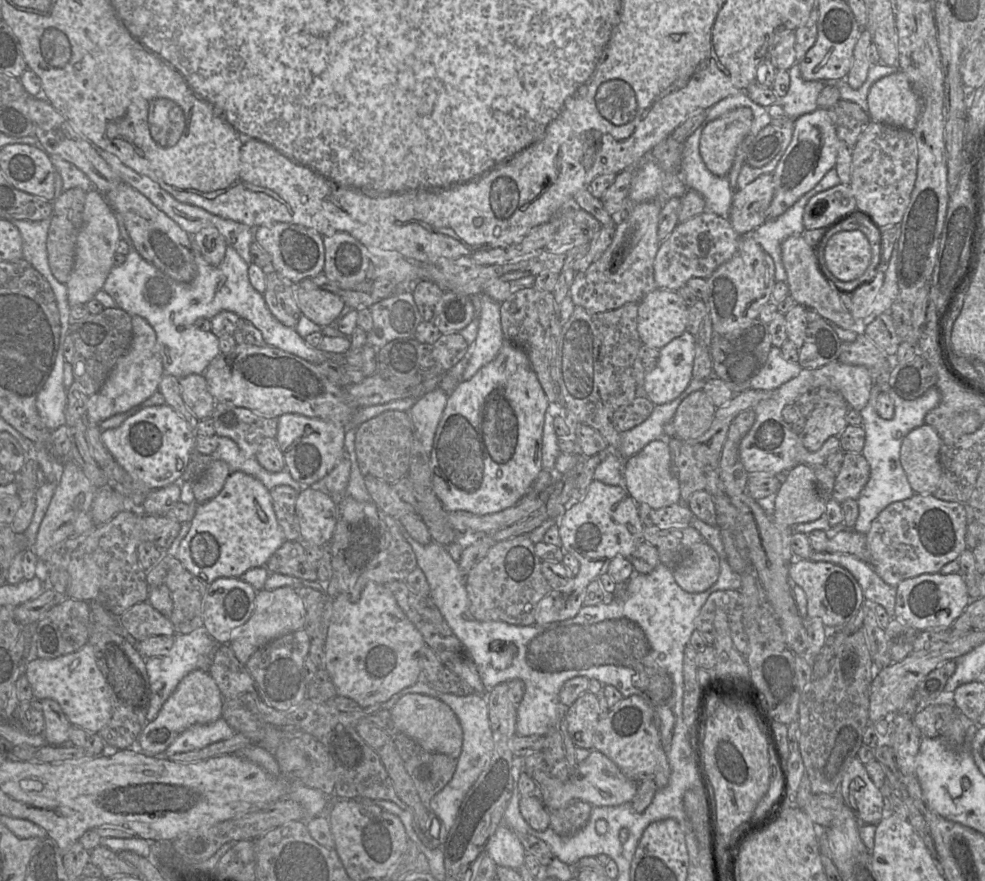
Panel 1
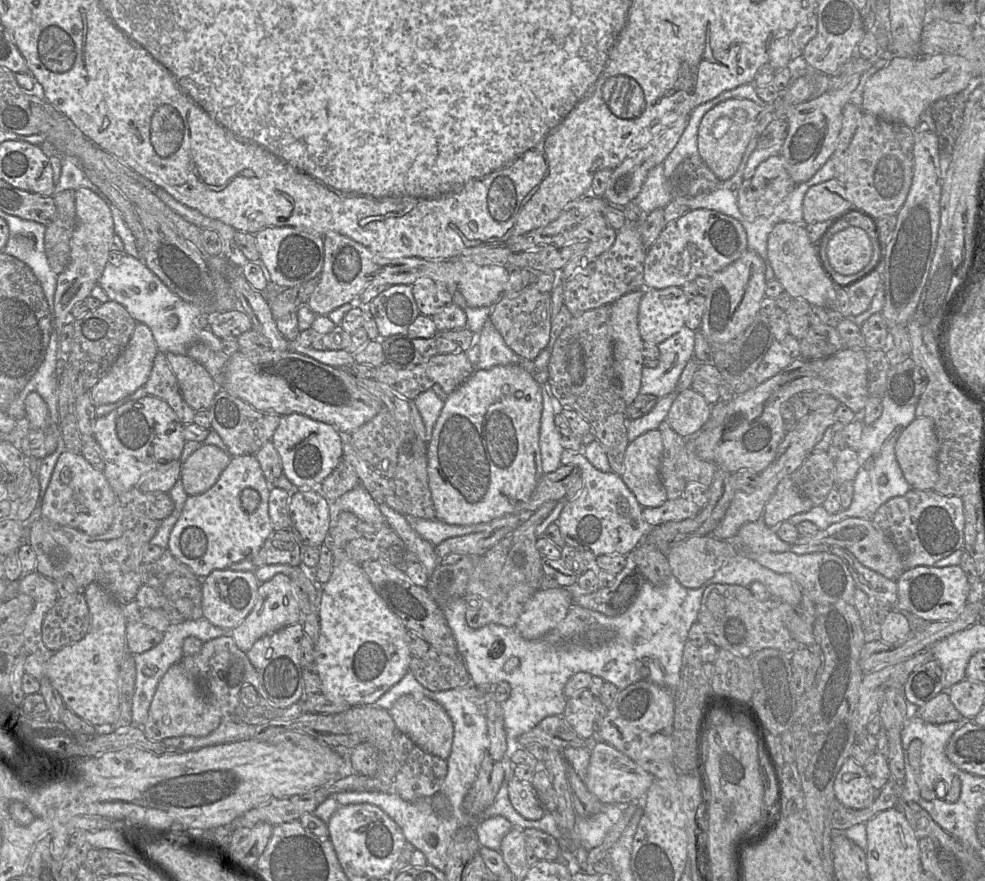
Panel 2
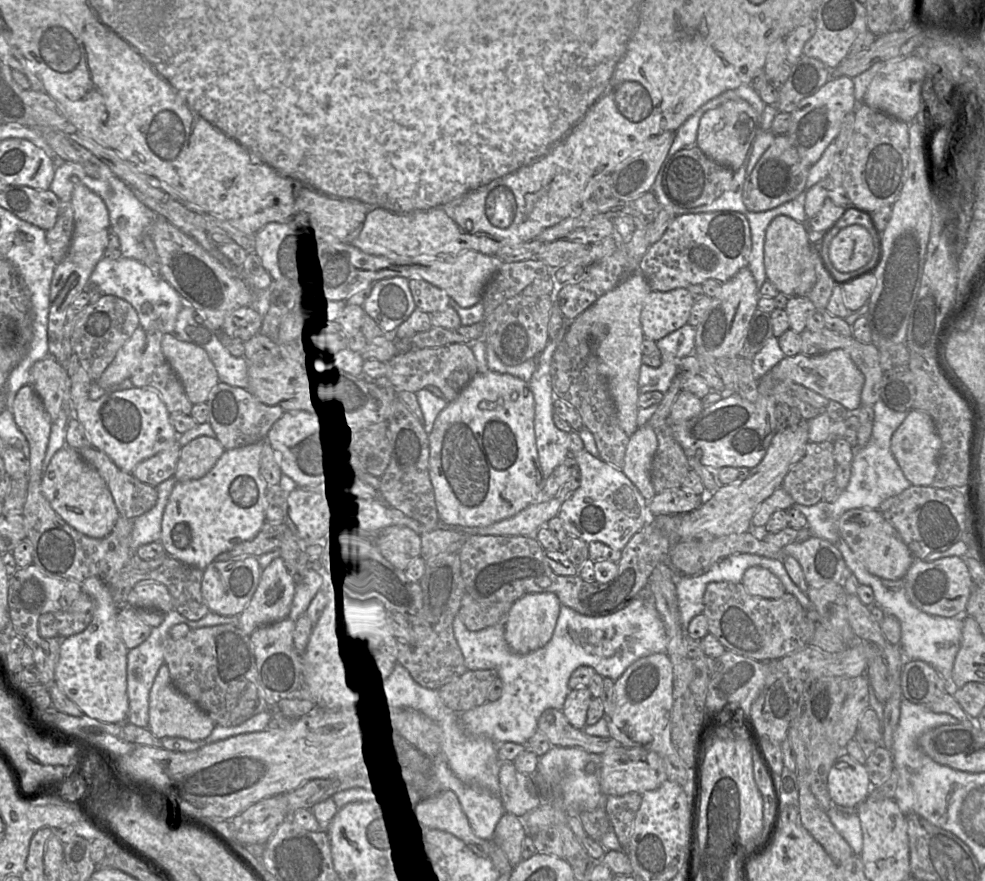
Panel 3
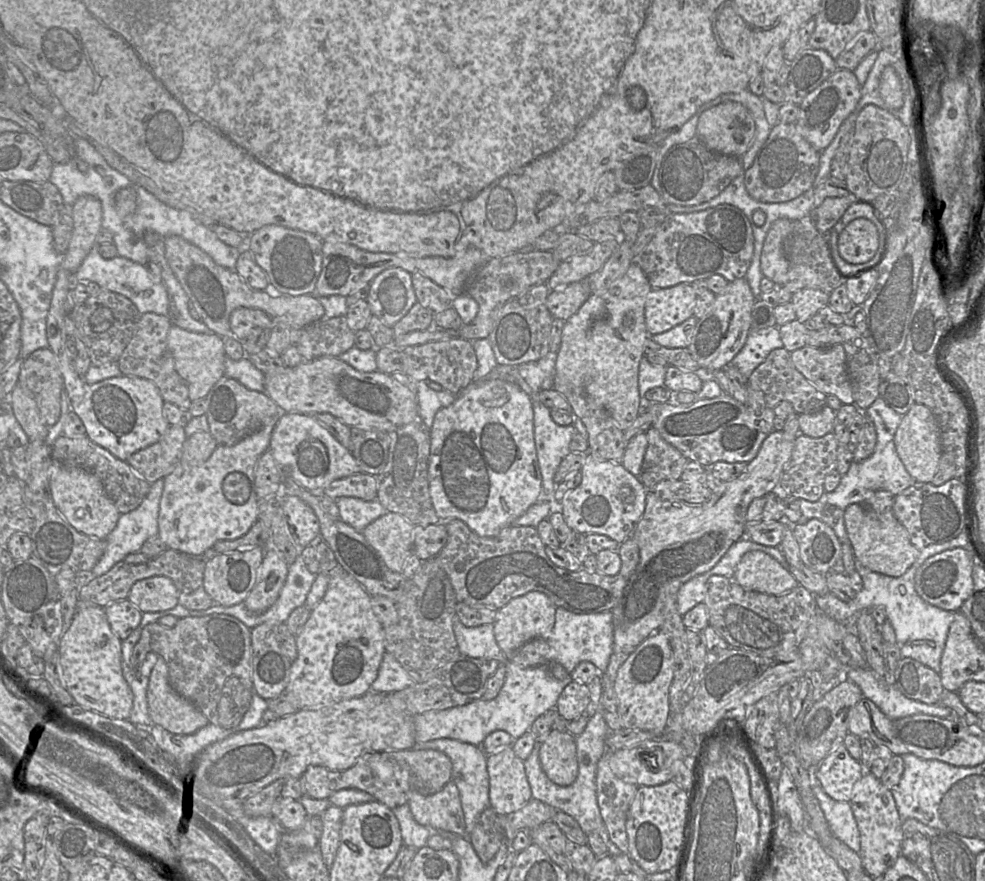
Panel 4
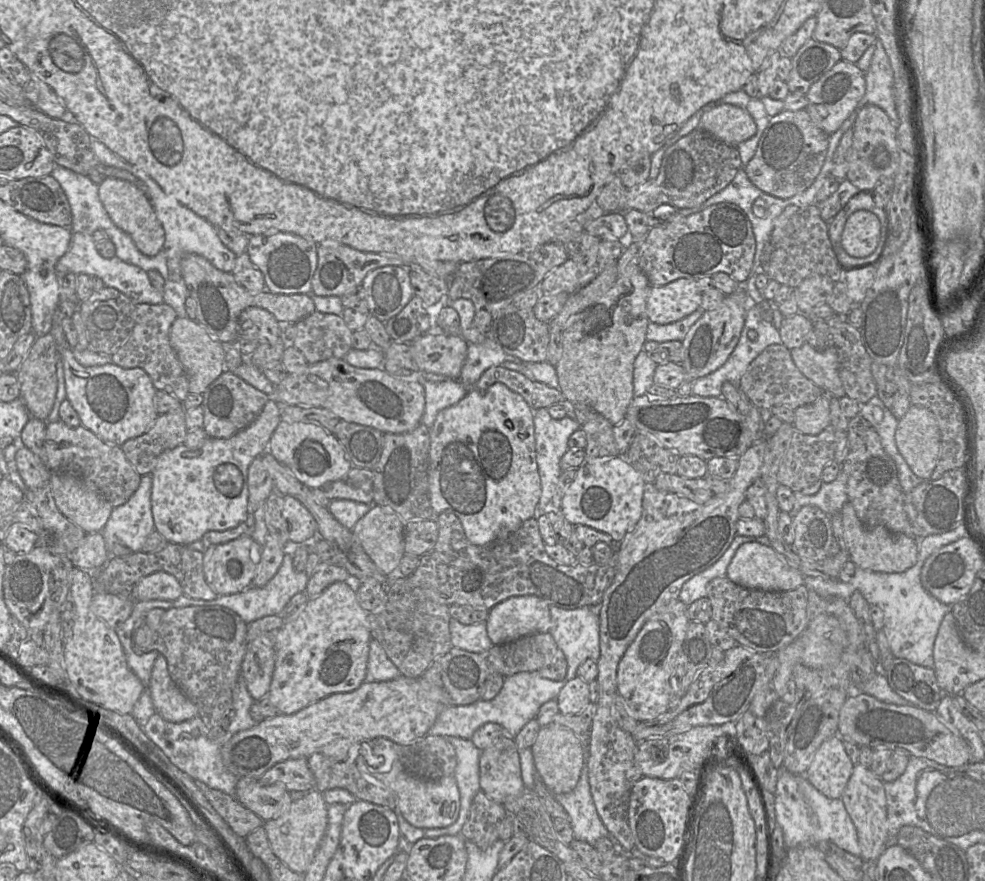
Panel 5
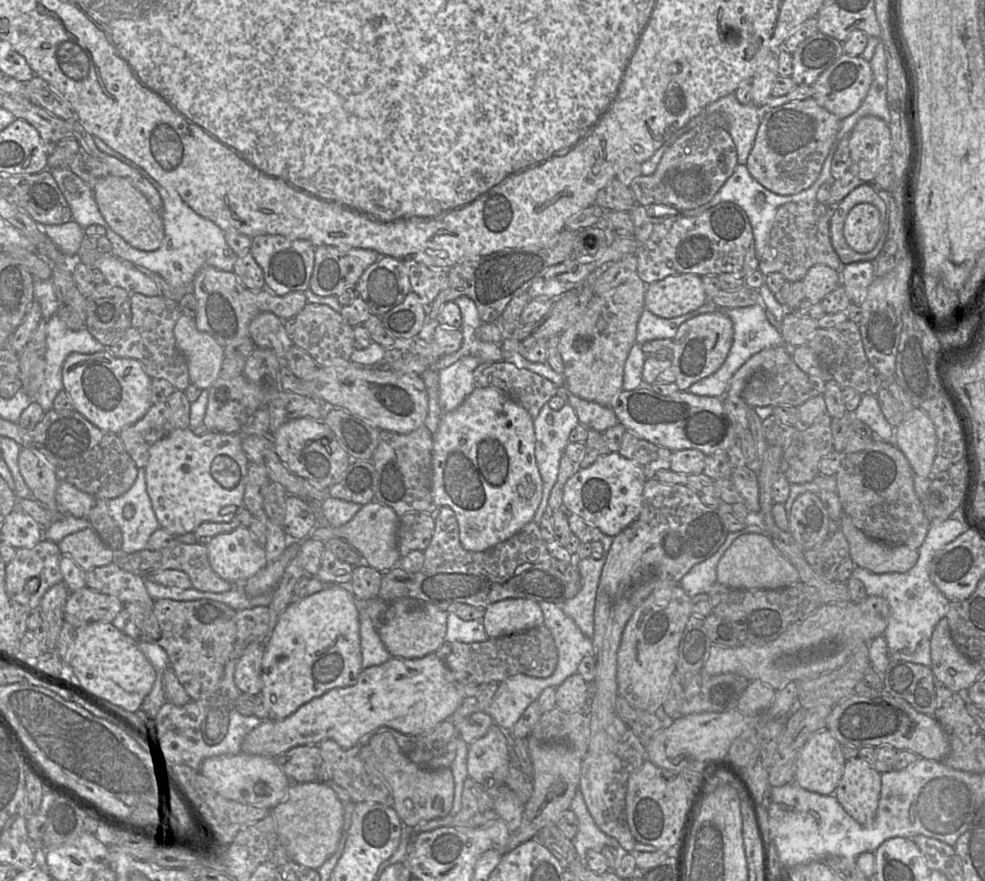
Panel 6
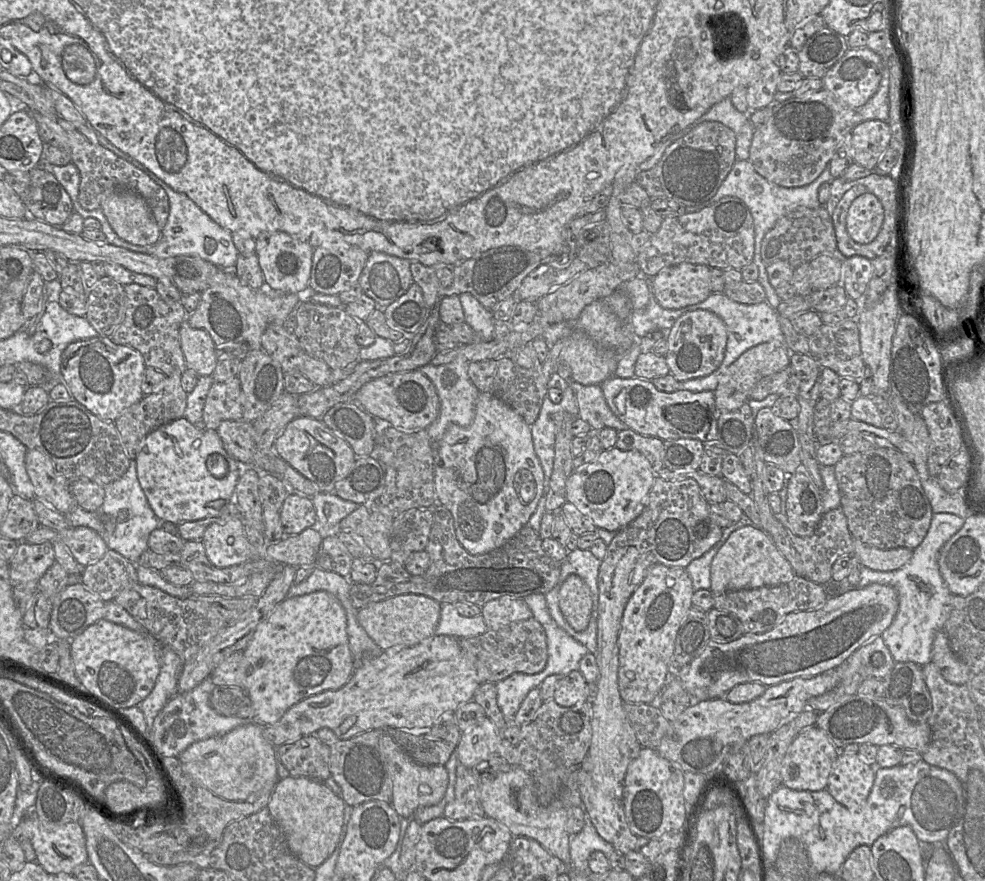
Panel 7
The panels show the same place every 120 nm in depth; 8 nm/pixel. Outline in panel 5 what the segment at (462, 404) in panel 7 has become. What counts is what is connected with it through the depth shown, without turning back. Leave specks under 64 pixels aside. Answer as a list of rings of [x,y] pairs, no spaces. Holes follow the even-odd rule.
[[[486,338],[479,344],[468,344],[467,358],[461,370],[459,381],[467,388],[475,388],[476,382],[481,375],[490,367],[501,366],[505,361],[514,363],[527,363],[522,362],[519,358],[509,355],[492,339]]]

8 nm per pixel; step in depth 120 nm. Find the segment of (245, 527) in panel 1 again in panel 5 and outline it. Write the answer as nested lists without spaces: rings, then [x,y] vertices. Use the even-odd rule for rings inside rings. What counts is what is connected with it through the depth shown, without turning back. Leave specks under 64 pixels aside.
[[[270,398],[263,407],[263,410],[261,411],[259,416],[248,427],[241,430],[231,438],[219,439],[208,437],[204,442],[203,446],[201,447],[201,449],[199,450],[190,450],[183,444],[172,450],[162,453],[157,458],[156,465],[151,473],[152,478],[151,505],[155,523],[155,530],[157,530],[163,537],[165,537],[165,539],[169,543],[189,546],[192,542],[201,540],[203,535],[209,531],[225,531],[235,528],[239,524],[243,523],[248,517],[248,503],[249,503],[248,468],[255,458],[261,456],[264,452],[268,451],[269,441],[280,421],[281,416],[278,403],[273,398]]]

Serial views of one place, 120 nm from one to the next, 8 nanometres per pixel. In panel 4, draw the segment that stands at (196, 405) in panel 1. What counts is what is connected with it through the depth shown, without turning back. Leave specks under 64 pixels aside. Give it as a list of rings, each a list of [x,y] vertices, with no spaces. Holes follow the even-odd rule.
[[[172,325],[167,335],[167,346],[173,356],[176,371],[187,383],[191,401],[206,398],[212,387],[225,376],[224,338],[219,335],[190,332]]]

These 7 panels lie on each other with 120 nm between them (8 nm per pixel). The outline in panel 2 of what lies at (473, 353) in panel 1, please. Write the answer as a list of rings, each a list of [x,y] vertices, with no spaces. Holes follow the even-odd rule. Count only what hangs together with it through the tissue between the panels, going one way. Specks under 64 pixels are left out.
[[[488,320],[479,332],[479,358],[476,369],[490,369],[498,365],[519,365],[530,374],[536,372],[534,361],[515,354],[501,334]]]

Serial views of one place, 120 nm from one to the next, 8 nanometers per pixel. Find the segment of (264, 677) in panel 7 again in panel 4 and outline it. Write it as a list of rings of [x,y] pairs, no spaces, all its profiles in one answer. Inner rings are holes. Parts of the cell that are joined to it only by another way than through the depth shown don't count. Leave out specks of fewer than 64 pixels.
[[[344,569],[343,573],[330,577],[324,597],[311,610],[309,619],[295,639],[298,657],[292,662],[289,682],[284,693],[298,710],[317,710],[324,705],[360,697],[371,691],[371,685],[377,678],[386,652],[384,626],[372,610],[371,596]]]

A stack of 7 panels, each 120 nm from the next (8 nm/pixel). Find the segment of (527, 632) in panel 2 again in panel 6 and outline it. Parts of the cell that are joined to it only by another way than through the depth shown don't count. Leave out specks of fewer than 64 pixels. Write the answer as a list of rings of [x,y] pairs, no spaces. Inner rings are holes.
[[[504,599],[484,611],[484,629],[489,638],[522,632],[544,624],[539,603],[529,599]]]

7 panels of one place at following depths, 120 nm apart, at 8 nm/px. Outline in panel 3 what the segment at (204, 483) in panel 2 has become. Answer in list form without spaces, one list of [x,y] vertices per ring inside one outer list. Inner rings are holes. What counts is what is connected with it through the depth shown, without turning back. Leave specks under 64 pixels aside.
[[[200,436],[182,447],[175,479],[178,482],[198,480],[217,463],[225,449],[212,437]]]

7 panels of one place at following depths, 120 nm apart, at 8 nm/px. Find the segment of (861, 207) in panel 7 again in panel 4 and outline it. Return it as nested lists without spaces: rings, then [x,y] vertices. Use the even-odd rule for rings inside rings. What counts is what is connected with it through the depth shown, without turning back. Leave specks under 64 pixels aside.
[[[866,218],[852,220],[838,235],[838,253],[851,265],[862,265],[870,261],[875,256],[878,246],[877,228]]]

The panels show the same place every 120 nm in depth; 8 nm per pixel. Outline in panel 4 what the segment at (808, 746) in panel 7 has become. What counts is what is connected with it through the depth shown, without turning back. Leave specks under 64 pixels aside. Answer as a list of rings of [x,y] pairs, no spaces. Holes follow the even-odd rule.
[[[840,744],[814,769],[814,780],[832,799],[839,802],[850,802],[853,787],[865,772],[866,769],[861,762],[850,755],[844,744]]]

